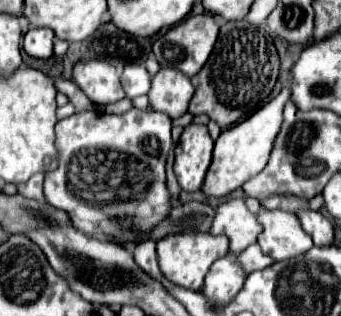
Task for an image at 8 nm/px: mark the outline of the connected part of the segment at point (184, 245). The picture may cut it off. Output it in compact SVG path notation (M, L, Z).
M180 233L180 235L168 235L156 243L156 255L160 271L168 281L172 281L178 287L200 291L200 285L210 269L210 265L216 259L222 259L228 255L228 237L226 235L210 235L210 233Z

